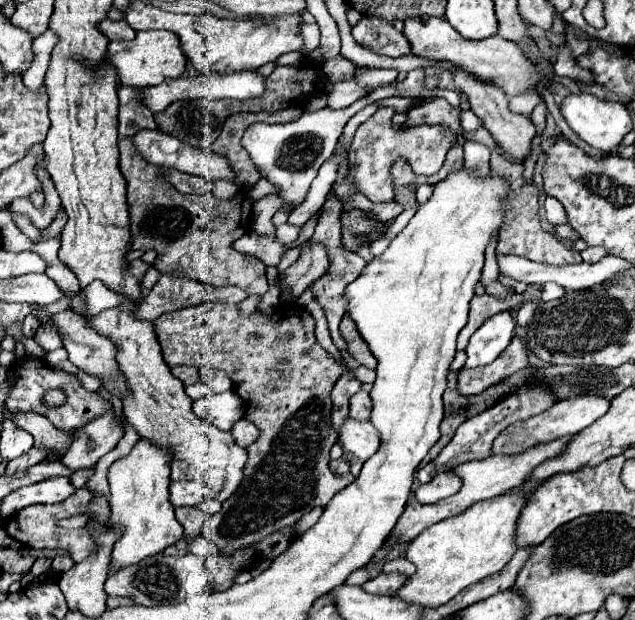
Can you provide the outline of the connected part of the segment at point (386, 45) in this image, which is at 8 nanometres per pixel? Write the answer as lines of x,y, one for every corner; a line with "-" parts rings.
362,17
352,27
352,37
358,45
368,47
380,55
388,57
412,55
408,39
400,31
396,31
390,23
380,21
378,17

